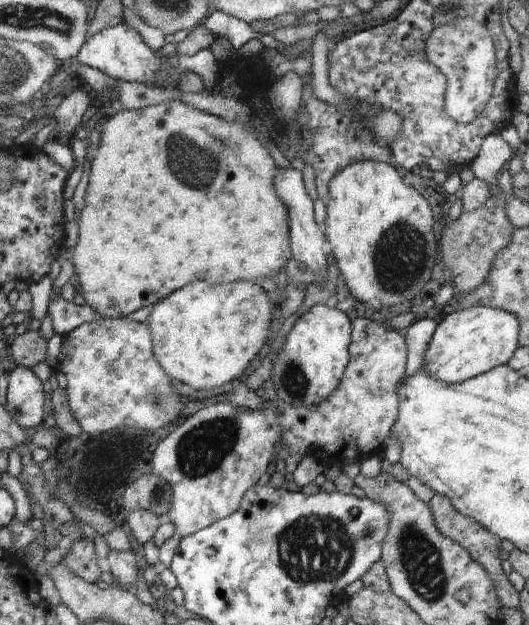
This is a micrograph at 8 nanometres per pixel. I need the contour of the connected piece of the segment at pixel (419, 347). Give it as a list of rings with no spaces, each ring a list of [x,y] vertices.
[[[427,316],[418,317],[404,330],[403,336],[406,339],[408,358],[406,361],[405,378],[411,378],[418,370],[422,369],[422,359],[431,337],[435,333],[438,318]]]

